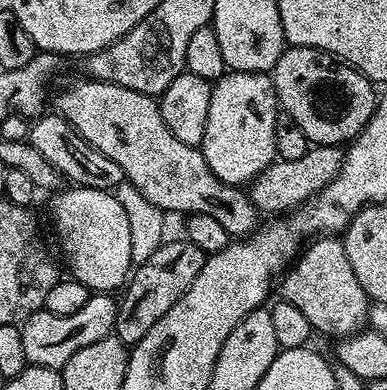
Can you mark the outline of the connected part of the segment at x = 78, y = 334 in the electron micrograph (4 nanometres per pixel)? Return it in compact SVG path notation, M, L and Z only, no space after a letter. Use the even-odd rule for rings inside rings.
M93 292L90 293L87 304L83 304L79 312L71 312L71 316L55 316L44 308L36 310L30 318L20 323L23 353L27 356L28 365L60 371L67 360L75 356L75 352L80 352L82 348L87 348L87 344L95 344L95 340L103 340L114 333L118 305L118 299L112 293Z

